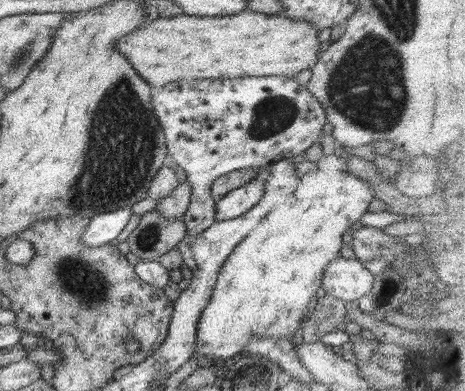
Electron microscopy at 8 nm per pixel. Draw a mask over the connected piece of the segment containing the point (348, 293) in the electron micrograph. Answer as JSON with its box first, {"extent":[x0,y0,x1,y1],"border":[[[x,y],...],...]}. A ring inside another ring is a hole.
{"extent":[320,254,374,303],"border":[[[338,254],[326,266],[320,288],[347,303],[365,296],[372,289],[373,283],[374,274],[363,262],[345,259]]]}

